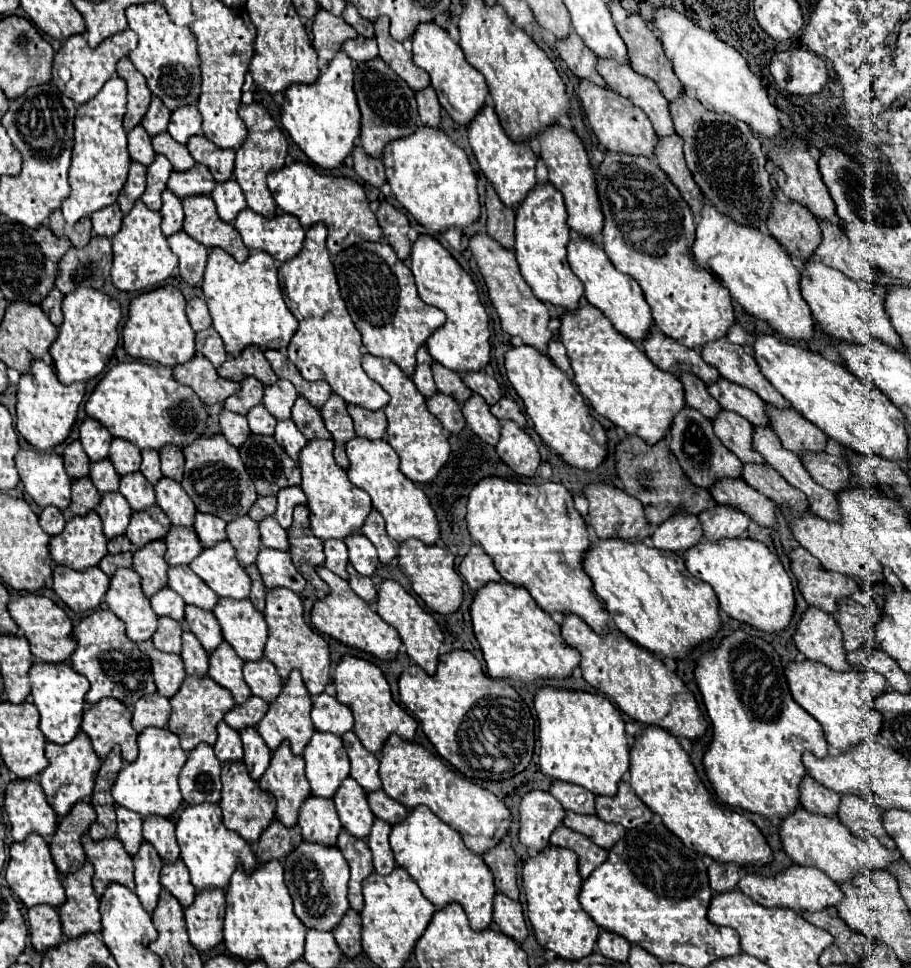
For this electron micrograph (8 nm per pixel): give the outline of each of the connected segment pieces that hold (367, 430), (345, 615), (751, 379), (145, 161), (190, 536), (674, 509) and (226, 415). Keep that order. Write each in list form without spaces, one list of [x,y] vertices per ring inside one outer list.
[[[349,406],[347,408],[353,422],[355,422],[355,432],[361,438],[369,438],[369,440],[379,440],[385,438],[385,430],[387,430],[387,418],[385,412],[369,412],[363,410],[359,406]]]
[[[319,566],[317,574],[331,588],[331,594],[325,596],[323,600],[315,602],[315,606],[311,610],[311,624],[317,628],[317,632],[327,634],[349,648],[357,648],[361,652],[373,654],[379,660],[395,660],[399,646],[401,646],[401,638],[399,638],[397,630],[393,626],[389,626],[377,612],[373,612],[373,608],[367,602],[363,602],[349,588],[347,580],[335,578],[335,574],[331,574],[331,570],[327,570],[325,566]]]
[[[727,338],[719,342],[709,342],[709,346],[703,346],[701,356],[707,364],[715,366],[725,380],[753,390],[761,400],[769,402],[779,410],[785,410],[785,406],[789,406],[789,402],[761,374],[753,356],[745,354],[741,346],[731,344]]]
[[[135,126],[135,130],[129,132],[129,154],[133,162],[141,162],[143,166],[149,166],[155,160],[151,138],[143,126]]]
[[[173,526],[165,538],[165,544],[167,544],[165,560],[169,566],[179,566],[179,564],[187,566],[203,552],[199,536],[195,534],[193,528]]]
[[[629,436],[629,440],[617,446],[615,460],[617,460],[617,474],[625,484],[625,492],[643,504],[647,520],[655,526],[663,524],[681,510],[687,514],[699,514],[715,506],[715,500],[707,490],[699,490],[697,486],[691,486],[687,482],[683,470],[679,470],[679,462],[673,458],[665,440],[657,442],[655,446],[649,446],[641,438]]]
[[[221,410],[219,424],[221,424],[223,436],[235,448],[241,448],[247,442],[249,434],[251,434],[249,432],[249,426],[247,426],[247,418],[241,416],[241,414],[231,414],[229,410]]]

